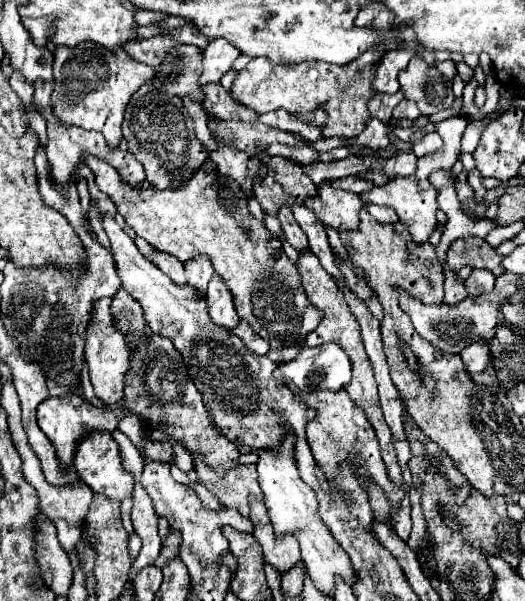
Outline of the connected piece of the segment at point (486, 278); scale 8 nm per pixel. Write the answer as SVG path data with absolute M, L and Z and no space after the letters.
M473 270L465 280L469 296L479 296L483 292L491 292L495 286L495 276L489 270Z

